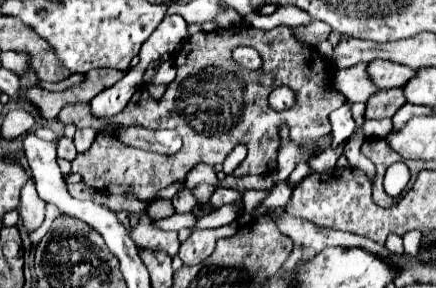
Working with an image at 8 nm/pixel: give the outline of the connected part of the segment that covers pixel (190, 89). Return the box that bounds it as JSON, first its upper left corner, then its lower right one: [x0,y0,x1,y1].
[28,23,346,201]

